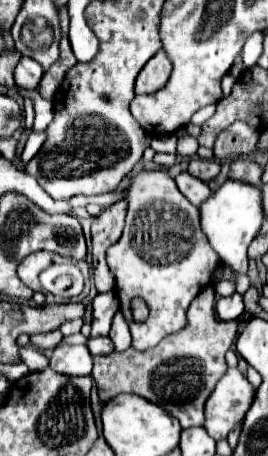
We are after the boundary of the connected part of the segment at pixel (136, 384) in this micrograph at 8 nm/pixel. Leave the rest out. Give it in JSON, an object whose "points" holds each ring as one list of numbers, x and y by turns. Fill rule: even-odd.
{"points":[[203,289,203,293,199,293,189,305,187,325,181,331,167,335,157,347,147,351,113,351,109,355,95,357,91,375,97,381,101,403,111,401,119,393,137,393,177,417,183,429,203,425,203,405,227,369,225,353,237,337,239,323,241,319,219,321,215,315,213,289]]}

